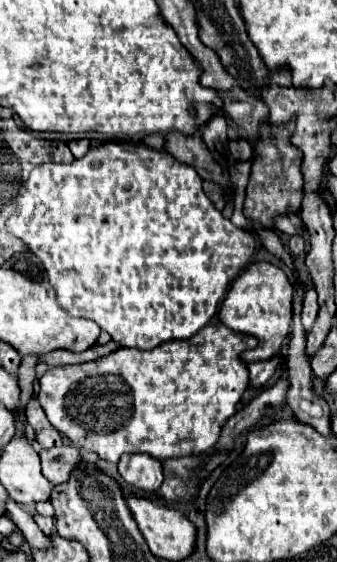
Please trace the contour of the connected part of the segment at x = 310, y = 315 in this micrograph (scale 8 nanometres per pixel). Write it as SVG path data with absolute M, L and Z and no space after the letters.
M310 288L306 294L304 294L304 308L302 308L302 324L306 330L312 328L314 320L316 320L316 314L318 314L318 302L316 302L316 290Z

